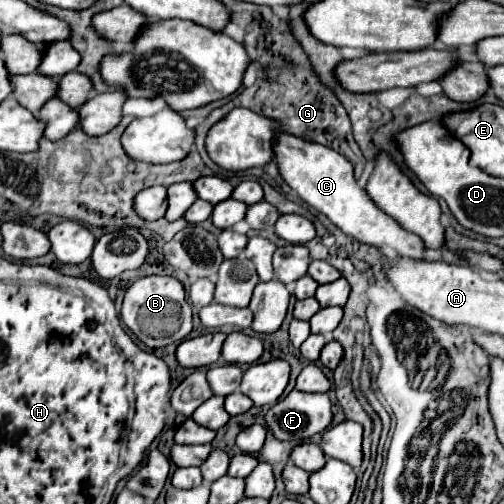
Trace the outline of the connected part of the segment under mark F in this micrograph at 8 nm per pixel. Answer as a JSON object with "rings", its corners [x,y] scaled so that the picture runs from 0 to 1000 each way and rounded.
{"rings":[[[581,772],[526,819],[526,831],[554,875],[601,879],[649,855],[661,831],[657,796],[649,784],[601,784]]]}

